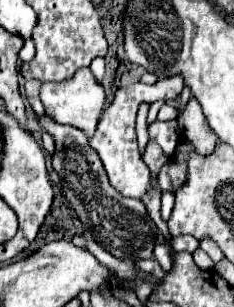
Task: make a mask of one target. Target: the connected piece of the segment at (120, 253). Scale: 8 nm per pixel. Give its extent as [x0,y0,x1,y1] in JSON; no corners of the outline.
[39,116,157,262]

